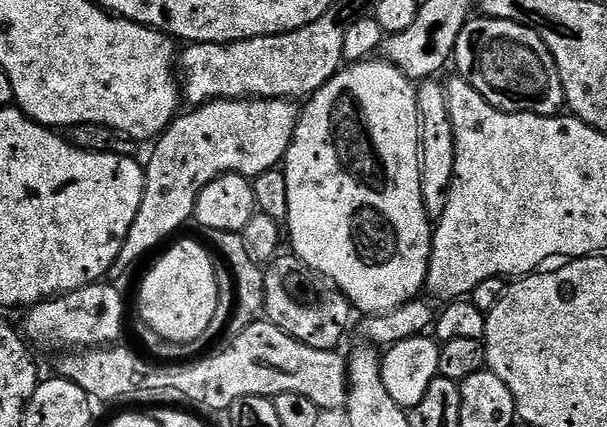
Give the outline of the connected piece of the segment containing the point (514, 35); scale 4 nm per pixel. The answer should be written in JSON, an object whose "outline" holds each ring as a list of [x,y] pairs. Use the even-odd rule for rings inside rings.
{"outline":[[[474,17],[465,23],[463,32],[459,32],[452,61],[455,66],[457,62],[456,73],[497,110],[506,110],[509,114],[538,114],[548,118],[562,113],[565,93],[557,65],[547,44],[543,44],[530,26],[515,24],[511,20]]]}

